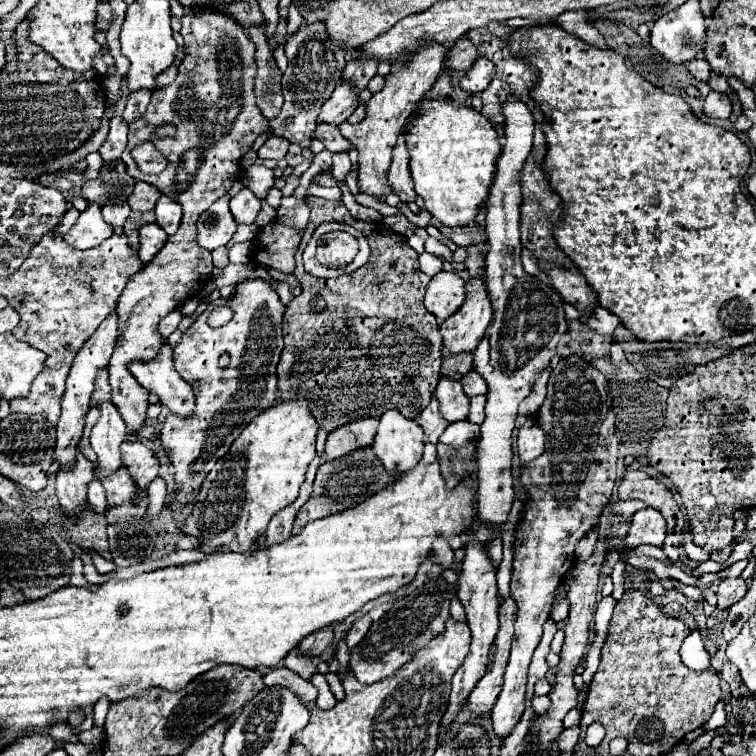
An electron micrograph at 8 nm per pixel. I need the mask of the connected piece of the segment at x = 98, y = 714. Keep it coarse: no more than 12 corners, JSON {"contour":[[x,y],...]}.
{"contour":[[107,697],[95,703],[95,725],[103,727],[109,699]]}

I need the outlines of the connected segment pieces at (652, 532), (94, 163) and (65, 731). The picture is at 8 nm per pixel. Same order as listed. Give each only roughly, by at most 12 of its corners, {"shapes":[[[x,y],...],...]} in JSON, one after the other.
{"shapes":[[[653,507],[633,515],[625,549],[663,547],[665,519]],[[89,153],[87,161],[87,179],[99,175],[103,165],[101,153]],[[60,722],[50,728],[50,734],[58,740],[80,742],[71,726]]]}

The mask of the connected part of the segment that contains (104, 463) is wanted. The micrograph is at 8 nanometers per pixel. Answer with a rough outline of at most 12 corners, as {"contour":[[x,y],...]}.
{"contour":[[99,403],[91,429],[99,457],[95,475],[123,465],[119,445],[127,427],[113,403]]}

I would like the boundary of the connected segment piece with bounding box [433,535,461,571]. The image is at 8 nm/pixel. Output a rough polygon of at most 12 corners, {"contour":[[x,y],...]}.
{"contour":[[437,535],[433,551],[445,569],[461,567],[453,549]]}

